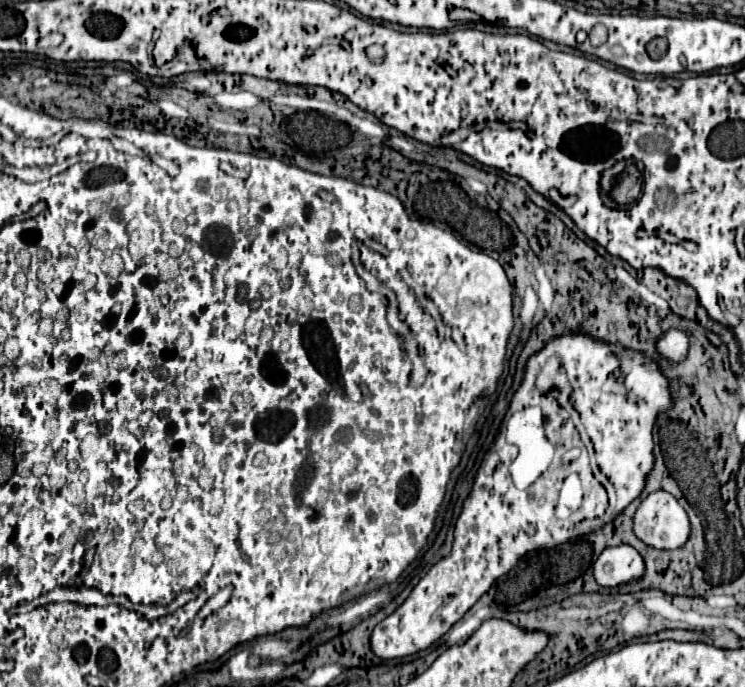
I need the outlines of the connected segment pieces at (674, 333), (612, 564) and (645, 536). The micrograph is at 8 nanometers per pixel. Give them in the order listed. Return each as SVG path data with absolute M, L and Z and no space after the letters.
M667 330L667 334L659 340L659 352L663 358L669 358L673 362L681 362L687 354L689 340L679 330Z
M629 545L608 547L599 554L597 562L593 563L593 576L599 586L619 586L633 578L641 578L645 566L637 550Z
M668 492L649 494L635 512L635 536L657 550L683 548L691 536L685 508Z

